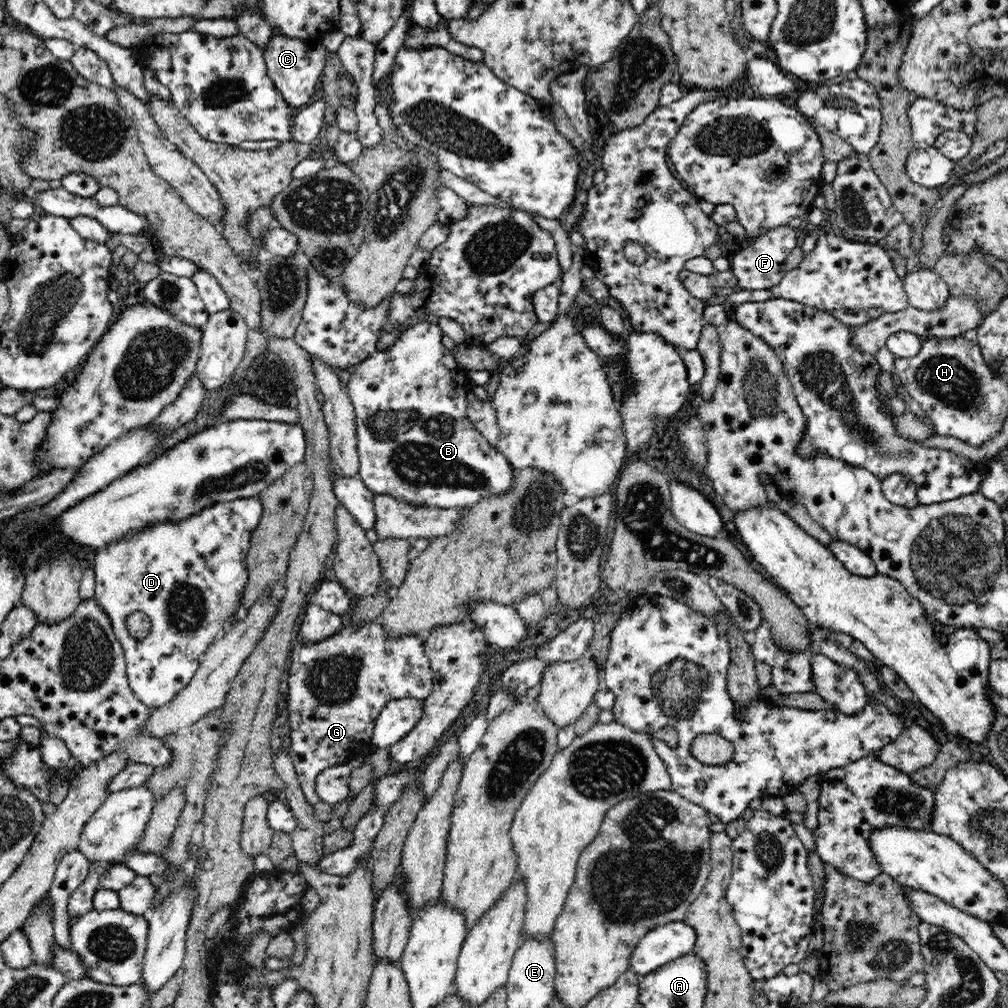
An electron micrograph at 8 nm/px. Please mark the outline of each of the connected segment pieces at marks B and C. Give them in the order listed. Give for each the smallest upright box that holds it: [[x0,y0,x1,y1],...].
[[345,321,513,510],[263,36,328,110]]

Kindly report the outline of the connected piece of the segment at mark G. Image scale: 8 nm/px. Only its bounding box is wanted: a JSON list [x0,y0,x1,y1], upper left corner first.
[287,620,433,804]

